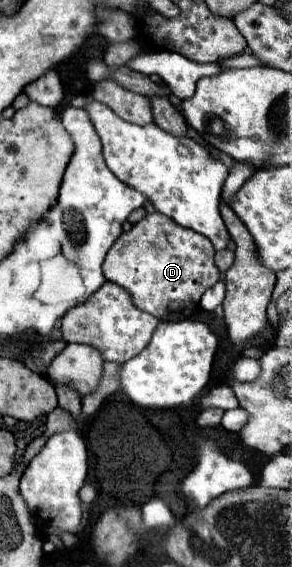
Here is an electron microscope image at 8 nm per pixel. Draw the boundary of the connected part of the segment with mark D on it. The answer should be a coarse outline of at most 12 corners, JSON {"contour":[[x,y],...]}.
{"contour":[[149,213],[109,249],[107,281],[159,321],[219,281],[207,237]]}

